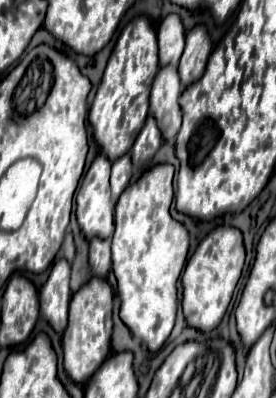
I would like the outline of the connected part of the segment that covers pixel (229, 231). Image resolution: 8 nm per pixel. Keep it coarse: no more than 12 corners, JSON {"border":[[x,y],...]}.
{"border":[[219,226],[181,278],[187,326],[211,332],[245,262],[243,236]]}

